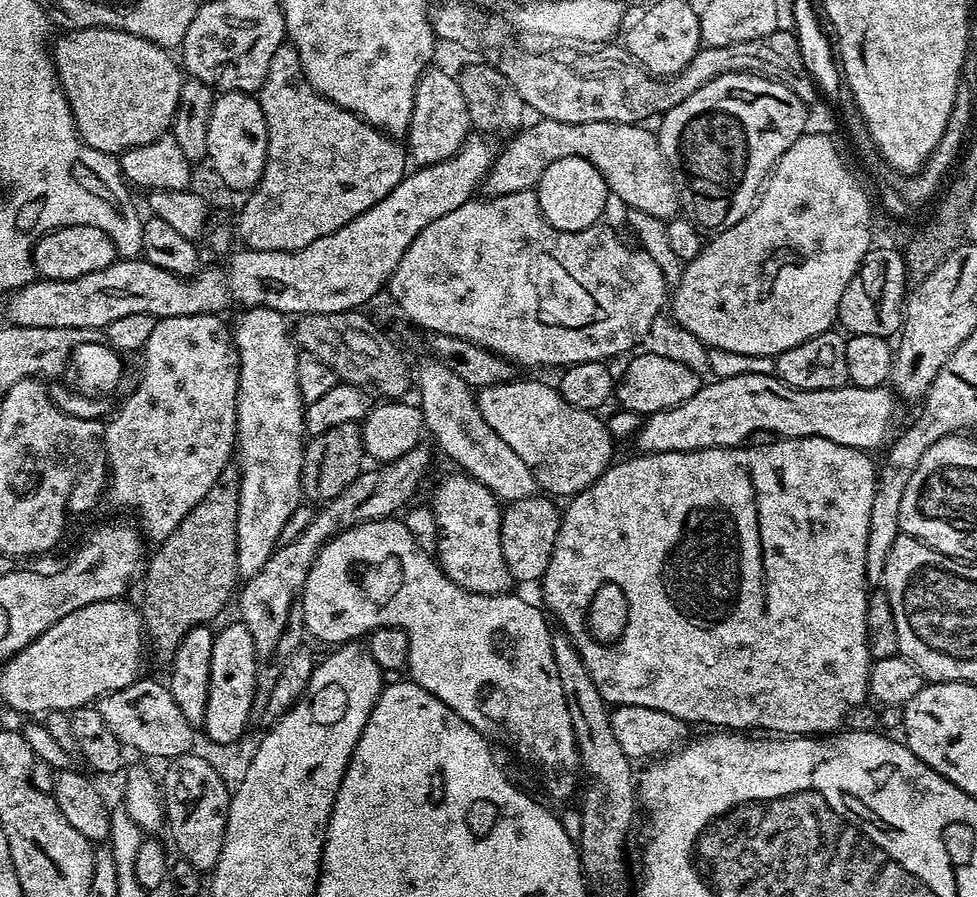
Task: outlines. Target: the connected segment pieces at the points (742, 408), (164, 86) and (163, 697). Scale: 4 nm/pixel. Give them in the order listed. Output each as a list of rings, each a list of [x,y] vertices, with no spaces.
[[[738,374],[734,378],[716,378],[713,384],[705,383],[686,402],[676,408],[667,408],[656,412],[643,421],[634,443],[645,452],[696,452],[699,448],[733,448],[751,441],[755,432],[773,432],[776,438],[793,436],[817,436],[842,446],[873,450],[880,443],[889,439],[888,431],[892,428],[892,419],[896,416],[898,400],[887,387],[854,388],[845,386],[834,390],[798,390],[786,386],[774,374]]]
[[[77,28],[65,31],[63,34],[65,36],[57,44],[55,41],[54,47],[51,49],[52,61],[56,63],[60,88],[64,91],[64,97],[68,99],[72,116],[76,120],[76,130],[91,148],[99,152],[119,154],[134,146],[146,146],[146,142],[154,142],[171,129],[172,119],[178,110],[178,96],[184,85],[185,77],[182,75],[182,68],[177,57],[169,49],[160,48],[154,42],[146,42],[146,38],[138,38],[138,34],[126,34],[122,30],[113,28]]]
[[[141,678],[135,680],[130,686],[122,690],[114,690],[106,694],[101,700],[97,700],[94,707],[98,714],[102,714],[106,726],[114,733],[125,749],[133,748],[144,756],[185,756],[187,752],[193,751],[196,736],[194,726],[178,710],[178,702],[174,702],[172,691],[163,683],[156,680]]]

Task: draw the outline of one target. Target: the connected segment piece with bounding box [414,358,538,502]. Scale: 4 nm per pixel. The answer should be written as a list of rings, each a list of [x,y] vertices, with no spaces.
[[[431,358],[425,359],[420,372],[415,373],[414,384],[420,387],[418,403],[424,415],[424,426],[427,435],[436,439],[435,447],[445,452],[454,463],[457,464],[461,473],[467,474],[472,479],[482,482],[496,499],[501,502],[511,502],[530,498],[537,495],[538,485],[534,474],[530,474],[530,466],[498,438],[498,434],[482,418],[480,407],[476,405],[477,393],[454,370],[448,366],[442,366],[442,362]]]

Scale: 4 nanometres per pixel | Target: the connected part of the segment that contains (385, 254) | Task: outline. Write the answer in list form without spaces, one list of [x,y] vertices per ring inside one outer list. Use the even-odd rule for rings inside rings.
[[[472,134],[463,146],[450,158],[437,164],[425,164],[417,167],[416,172],[409,171],[403,180],[382,198],[370,210],[354,218],[346,226],[326,234],[310,246],[302,246],[297,252],[271,252],[244,248],[236,250],[227,257],[225,264],[216,264],[213,268],[201,267],[194,276],[170,274],[162,266],[154,266],[143,258],[120,258],[116,263],[106,266],[106,270],[94,270],[94,274],[82,274],[82,278],[73,280],[33,279],[32,283],[7,293],[9,325],[17,324],[23,328],[107,328],[110,322],[123,318],[125,314],[150,314],[157,318],[166,316],[193,316],[194,314],[224,314],[227,308],[269,308],[278,310],[292,318],[299,318],[309,312],[314,314],[334,314],[363,309],[367,300],[372,300],[391,280],[402,254],[418,238],[418,234],[430,222],[458,210],[468,200],[477,195],[484,183],[484,176],[491,170],[492,161],[498,152],[487,135]]]

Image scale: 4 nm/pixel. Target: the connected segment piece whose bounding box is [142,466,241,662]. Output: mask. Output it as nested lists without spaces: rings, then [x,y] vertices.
[[[229,466],[224,469],[223,474],[218,478],[218,482],[214,482],[214,486],[210,486],[210,490],[206,490],[206,498],[202,498],[202,502],[198,502],[198,506],[194,506],[194,510],[190,510],[190,514],[186,514],[186,518],[182,518],[182,522],[178,522],[178,526],[174,530],[174,534],[170,534],[167,538],[159,541],[156,553],[151,553],[150,559],[146,564],[146,575],[143,577],[144,584],[144,608],[142,607],[142,619],[144,621],[144,631],[147,639],[150,641],[150,652],[164,662],[171,662],[176,657],[182,638],[186,638],[186,634],[190,634],[190,630],[194,630],[199,624],[211,625],[212,619],[223,610],[228,604],[228,599],[237,591],[238,583],[241,579],[238,570],[238,498],[240,497],[240,470],[239,467]]]

